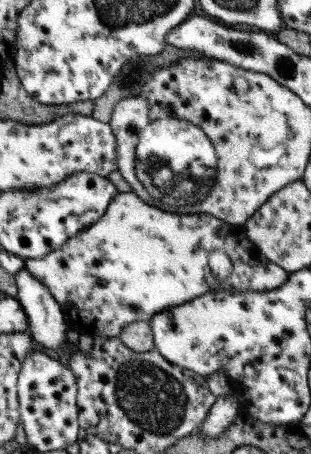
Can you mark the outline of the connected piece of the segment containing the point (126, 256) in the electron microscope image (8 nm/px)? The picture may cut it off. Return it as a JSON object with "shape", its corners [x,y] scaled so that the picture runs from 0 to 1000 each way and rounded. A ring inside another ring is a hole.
{"shape":[[[399,423],[367,427],[367,436],[347,445],[341,463],[315,485],[302,487],[289,496],[280,496],[267,507],[257,507],[238,515],[225,526],[215,526],[186,548],[174,548],[161,557],[138,562],[132,568],[116,570],[77,570],[74,581],[80,584],[84,597],[116,615],[116,619],[135,621],[135,628],[148,630],[154,645],[174,654],[174,663],[186,667],[186,676],[199,683],[199,694],[209,707],[209,714],[225,720],[232,729],[244,729],[257,738],[289,738],[289,742],[376,742],[386,733],[386,725],[412,711],[453,707],[476,709],[482,698],[498,689],[527,685],[543,676],[579,672],[598,667],[598,663],[624,659],[627,654],[646,652],[662,643],[678,643],[695,637],[727,637],[733,643],[791,643],[791,639],[810,639],[820,643],[846,643],[862,639],[878,639],[894,630],[913,623],[913,617],[923,612],[923,599],[907,590],[894,588],[887,581],[862,575],[842,559],[836,559],[817,544],[810,544],[807,533],[791,526],[791,520],[781,511],[781,498],[740,496],[714,485],[682,478],[669,469],[605,469],[605,471],[566,471],[540,469],[527,463],[508,460],[489,452],[469,452],[466,443],[457,443],[444,430],[431,425]],[[682,553],[714,553],[727,557],[727,566],[740,570],[746,579],[746,599],[707,617],[701,608],[688,608],[675,599],[675,586],[669,586],[669,562]]]}

